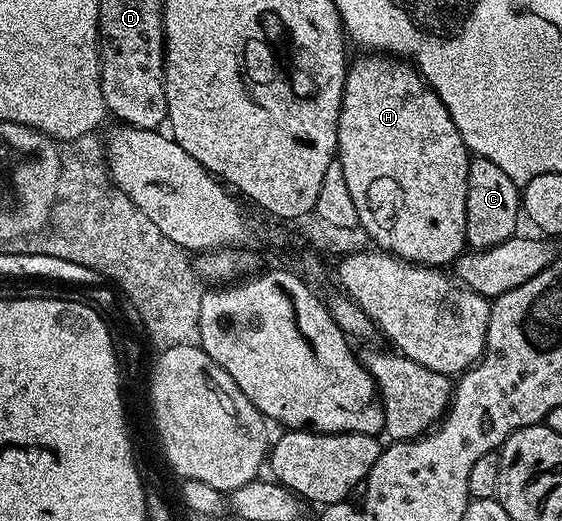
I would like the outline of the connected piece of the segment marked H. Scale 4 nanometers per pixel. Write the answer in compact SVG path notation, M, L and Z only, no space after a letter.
M363 53L347 69L339 110L337 160L344 170L349 195L356 206L358 226L378 250L417 263L446 268L467 247L465 197L472 156L467 150L449 109L410 62L387 53Z

